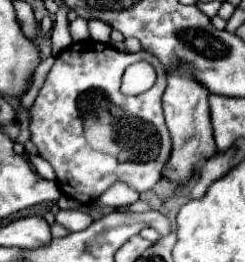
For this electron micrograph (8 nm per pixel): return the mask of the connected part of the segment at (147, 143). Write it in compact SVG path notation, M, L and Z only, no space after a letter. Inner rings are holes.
M88 40L76 42L56 56L56 64L52 66L42 90L38 92L34 106L30 108L30 130L38 154L54 166L60 192L66 198L72 198L80 204L92 204L116 180L130 184L138 192L148 192L156 186L156 182L162 178L164 162L168 162L168 154L172 152L172 140L162 112L164 88L166 88L164 66L160 66L160 62L156 62L156 56L148 54L146 50L140 50L136 54L122 54L108 44ZM138 60L150 62L158 72L158 80L150 90L138 96L124 96L120 92L122 68ZM100 104L116 104L118 108L122 108L122 112L114 110L112 116L122 120L124 124L124 130L120 128L122 136L126 136L130 128L132 134L130 140L128 136L122 138L124 140L122 146L130 152L128 160L96 152L86 144L82 110L86 110L88 106L90 110L96 110Z

